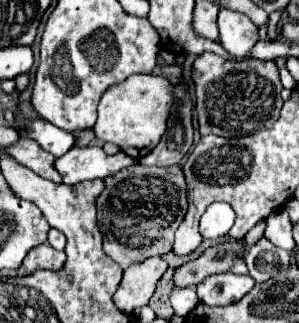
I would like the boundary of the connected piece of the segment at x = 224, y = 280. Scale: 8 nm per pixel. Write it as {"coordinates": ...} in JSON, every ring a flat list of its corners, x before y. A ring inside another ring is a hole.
{"coordinates":[[224,272,224,274,214,274,204,278,196,286,196,292,200,302,208,306,228,306,238,302,252,288,254,288,254,280,250,276,236,276]]}

